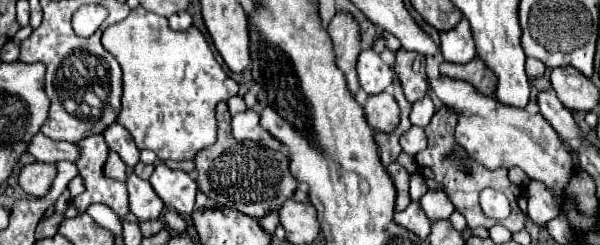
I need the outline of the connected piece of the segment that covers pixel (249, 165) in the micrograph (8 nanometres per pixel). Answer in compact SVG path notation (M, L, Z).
M225 102L217 104L217 122L217 142L195 156L199 190L207 194L207 198L211 198L217 206L239 210L251 218L263 218L271 212L279 212L279 208L291 200L297 190L297 180L289 172L289 156L267 150L255 142L235 140L231 134L231 114Z

